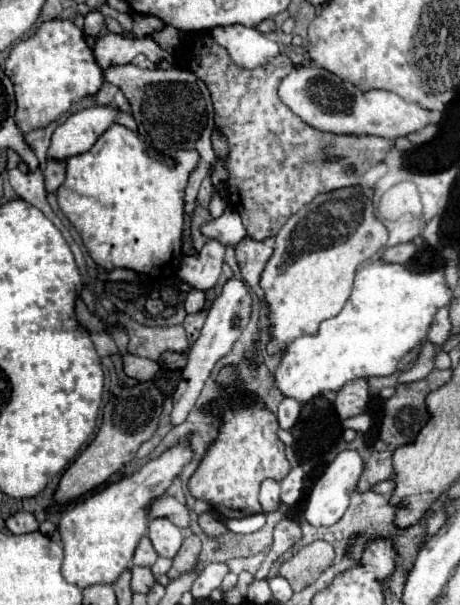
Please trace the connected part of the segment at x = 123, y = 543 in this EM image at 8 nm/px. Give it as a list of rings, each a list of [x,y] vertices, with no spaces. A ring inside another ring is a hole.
[[[181,439],[175,447],[161,457],[145,463],[131,477],[109,483],[84,501],[78,501],[61,515],[59,533],[65,549],[63,577],[85,589],[89,585],[111,585],[123,571],[131,567],[135,547],[147,531],[149,511],[147,505],[165,493],[171,481],[179,475],[181,467],[191,461],[191,449],[187,439]]]

